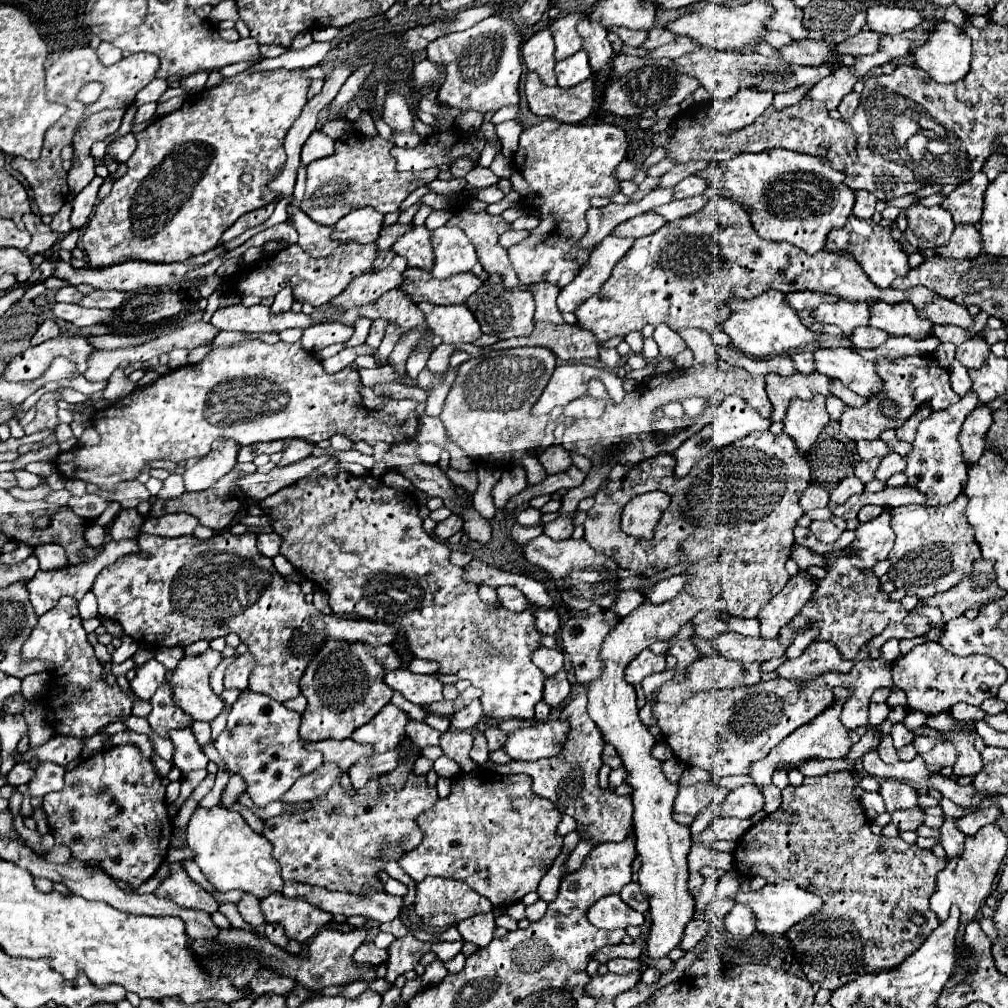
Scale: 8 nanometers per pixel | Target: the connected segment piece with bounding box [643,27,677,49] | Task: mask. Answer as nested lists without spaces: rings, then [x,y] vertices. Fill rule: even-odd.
[[[651,29],[649,31],[649,41],[645,41],[645,49],[657,49],[657,47],[661,47],[661,45],[667,45],[669,41],[673,41],[677,35],[675,33],[671,33],[671,31],[667,31],[667,29]]]

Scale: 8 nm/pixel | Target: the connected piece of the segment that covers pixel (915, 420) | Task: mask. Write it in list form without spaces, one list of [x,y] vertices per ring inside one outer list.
[[[921,409],[919,413],[915,413],[915,417],[911,417],[911,421],[907,421],[905,425],[901,425],[901,427],[897,429],[897,439],[913,443],[913,439],[915,439],[915,433],[917,433],[917,427],[919,427],[919,423],[921,423],[923,419],[927,419],[929,415],[931,415],[931,409]]]

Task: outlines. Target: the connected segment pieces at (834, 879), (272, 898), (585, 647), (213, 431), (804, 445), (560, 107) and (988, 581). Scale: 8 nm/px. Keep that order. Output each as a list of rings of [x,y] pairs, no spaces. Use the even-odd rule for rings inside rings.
[[[835,771],[835,773],[829,773],[829,775],[821,775],[821,777],[805,777],[805,779],[803,779],[803,785],[799,785],[799,787],[787,785],[787,787],[783,789],[783,803],[781,803],[781,807],[779,807],[775,813],[767,815],[767,819],[763,819],[761,823],[753,825],[753,827],[737,841],[735,851],[733,851],[735,869],[737,869],[741,875],[745,875],[745,877],[763,877],[763,879],[767,879],[767,883],[779,883],[779,881],[789,879],[789,881],[795,881],[797,885],[803,885],[803,889],[807,889],[807,891],[811,891],[811,893],[823,897],[823,903],[825,903],[825,905],[823,905],[823,913],[817,913],[815,917],[807,917],[807,921],[803,921],[803,923],[795,925],[795,929],[787,931],[787,937],[789,937],[789,941],[791,941],[791,947],[793,947],[793,951],[795,951],[797,961],[799,961],[801,967],[803,967],[805,977],[807,977],[811,983],[817,981],[821,987],[825,987],[825,989],[829,989],[829,991],[837,989],[839,985],[845,985],[847,981],[853,981],[855,977],[859,977],[859,973],[877,973],[879,969],[893,969],[895,965],[899,965],[899,961],[903,961],[903,957],[907,957],[907,955],[911,955],[911,951],[919,949],[919,945],[927,939],[927,935],[939,925],[935,913],[931,915],[929,897],[931,897],[933,891],[935,891],[935,877],[937,877],[937,873],[939,873],[941,869],[945,869],[945,865],[947,865],[945,859],[935,857],[929,849],[919,849],[917,845],[909,845],[909,843],[905,843],[899,836],[887,838],[882,835],[873,835],[871,829],[869,829],[871,823],[869,823],[869,819],[865,817],[863,805],[861,805],[859,797],[855,795],[853,789],[855,789],[855,781],[853,781],[853,777],[851,777],[851,771]],[[913,911],[917,911],[917,913],[925,919],[923,925],[915,925],[915,923],[911,921],[911,913],[913,913]]]
[[[271,893],[269,897],[265,897],[265,899],[261,901],[261,909],[263,909],[265,917],[267,917],[267,923],[279,921],[279,923],[287,929],[287,935],[289,935],[291,939],[299,941],[299,943],[305,943],[307,939],[311,939],[311,937],[313,937],[325,923],[329,923],[331,917],[333,917],[331,913],[325,913],[325,911],[319,909],[317,905],[309,903],[305,897],[287,899],[287,897],[283,897],[281,893]]]
[[[601,609],[589,617],[575,617],[561,627],[561,647],[575,667],[579,683],[599,679],[603,671],[601,645],[611,629],[619,623],[619,615]]]
[[[245,339],[229,347],[215,347],[199,365],[185,365],[175,369],[147,387],[137,387],[125,399],[111,403],[101,411],[101,415],[95,413],[93,427],[101,435],[99,445],[63,451],[59,453],[55,465],[67,479],[81,479],[85,483],[97,485],[101,491],[115,491],[119,483],[137,479],[149,461],[171,459],[179,463],[191,457],[203,457],[211,451],[211,443],[217,439],[233,439],[237,445],[253,445],[259,441],[277,439],[303,439],[315,445],[323,439],[329,439],[333,433],[343,433],[351,441],[363,439],[369,445],[375,445],[377,441],[397,443],[415,437],[419,419],[415,415],[413,399],[395,401],[389,397],[385,409],[369,411],[361,407],[359,385],[361,381],[357,371],[347,367],[335,375],[329,375],[323,371],[321,361],[303,351],[299,343],[279,341],[269,345],[261,339]]]
[[[813,397],[811,401],[795,399],[789,403],[785,415],[785,433],[797,443],[801,453],[809,451],[817,441],[821,429],[829,423],[829,413],[825,409],[825,397]]]
[[[529,73],[525,79],[525,95],[533,115],[551,117],[569,125],[587,119],[597,103],[593,79],[561,91],[561,87],[543,85],[537,73]]]
[[[979,559],[977,565],[973,565],[973,573],[971,577],[967,577],[967,581],[961,581],[959,585],[955,585],[955,589],[929,597],[921,603],[937,605],[943,611],[943,621],[947,623],[955,617],[961,617],[967,609],[981,609],[983,605],[1001,599],[1005,591],[995,585],[995,571],[991,569],[991,565],[993,561]]]

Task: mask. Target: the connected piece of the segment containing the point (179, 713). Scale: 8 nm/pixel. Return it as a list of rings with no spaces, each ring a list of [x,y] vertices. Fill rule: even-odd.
[[[169,675],[165,679],[163,685],[159,685],[157,693],[151,697],[151,713],[147,715],[149,727],[153,733],[157,733],[163,739],[169,739],[169,731],[171,729],[181,729],[191,725],[191,717],[175,705],[173,701],[173,691],[171,691],[171,683],[169,683]]]

